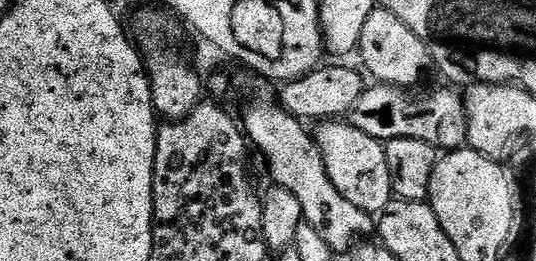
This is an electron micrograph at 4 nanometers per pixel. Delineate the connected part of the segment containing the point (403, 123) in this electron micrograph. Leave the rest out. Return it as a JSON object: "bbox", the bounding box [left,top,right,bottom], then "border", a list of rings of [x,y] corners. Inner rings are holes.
{"bbox":[349,84,467,152],"border":[[[371,84],[351,110],[349,121],[361,132],[380,140],[412,138],[443,152],[460,149],[467,140],[464,99],[451,90],[423,90],[406,86]]]}

